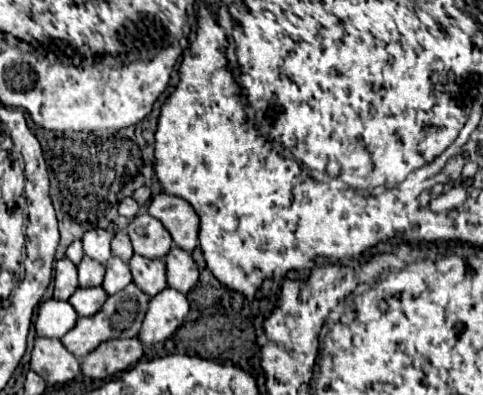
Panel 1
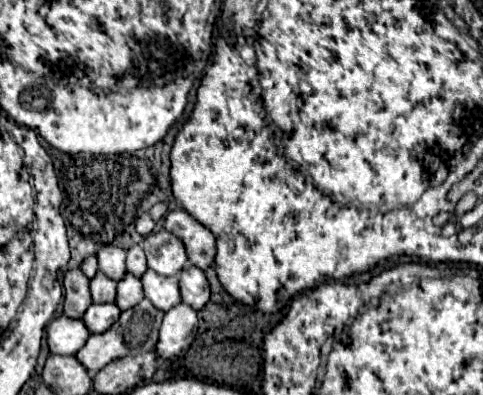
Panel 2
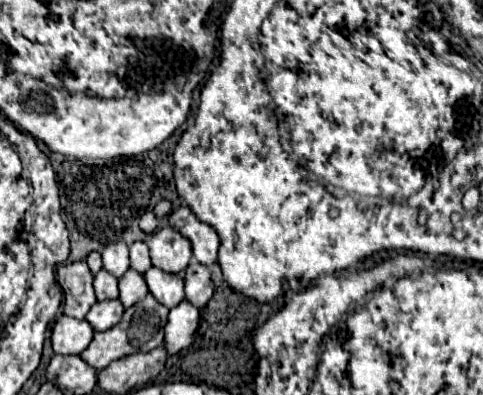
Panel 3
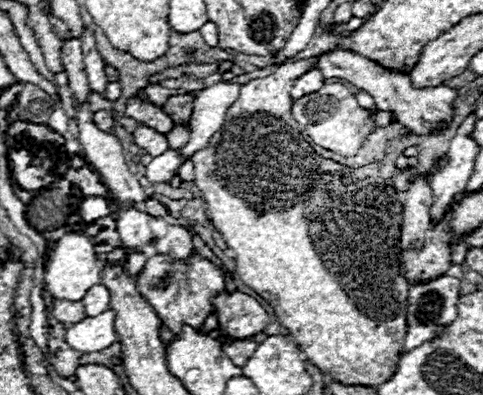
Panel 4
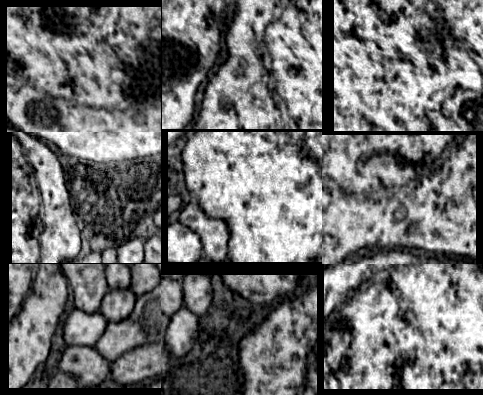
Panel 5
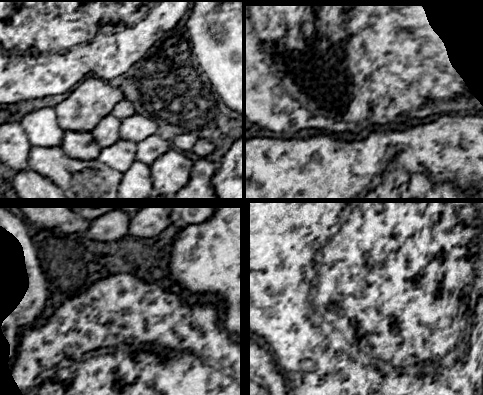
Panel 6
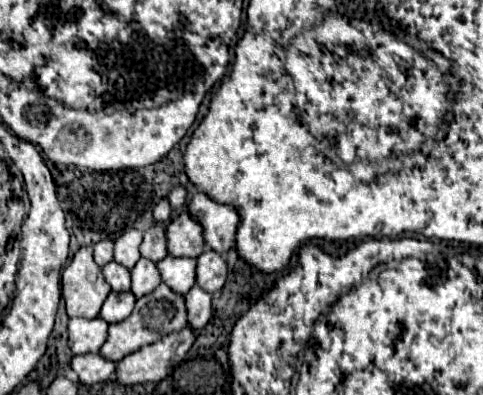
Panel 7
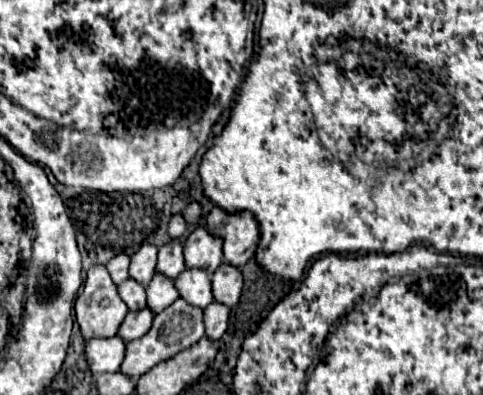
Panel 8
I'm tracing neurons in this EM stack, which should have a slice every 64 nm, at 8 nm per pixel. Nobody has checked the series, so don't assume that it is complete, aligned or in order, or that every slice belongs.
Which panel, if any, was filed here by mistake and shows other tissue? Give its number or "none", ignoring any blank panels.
4

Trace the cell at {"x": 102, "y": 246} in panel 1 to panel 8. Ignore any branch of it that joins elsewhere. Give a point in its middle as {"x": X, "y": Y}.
{"x": 143, "y": 267}

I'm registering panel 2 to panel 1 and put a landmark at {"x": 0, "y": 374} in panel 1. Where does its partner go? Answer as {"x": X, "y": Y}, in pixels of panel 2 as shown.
{"x": 7, "y": 390}

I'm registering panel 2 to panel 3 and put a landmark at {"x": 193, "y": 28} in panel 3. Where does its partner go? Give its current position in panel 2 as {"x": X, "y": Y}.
{"x": 193, "y": 28}

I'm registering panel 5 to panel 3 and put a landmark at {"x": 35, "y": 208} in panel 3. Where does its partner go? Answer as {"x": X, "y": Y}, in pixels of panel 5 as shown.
{"x": 46, "y": 207}

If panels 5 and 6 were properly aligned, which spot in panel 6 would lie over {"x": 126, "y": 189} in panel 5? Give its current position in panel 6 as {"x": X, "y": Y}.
{"x": 188, "y": 92}

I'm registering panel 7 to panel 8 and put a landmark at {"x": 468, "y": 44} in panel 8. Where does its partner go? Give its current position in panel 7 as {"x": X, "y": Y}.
{"x": 459, "y": 28}

